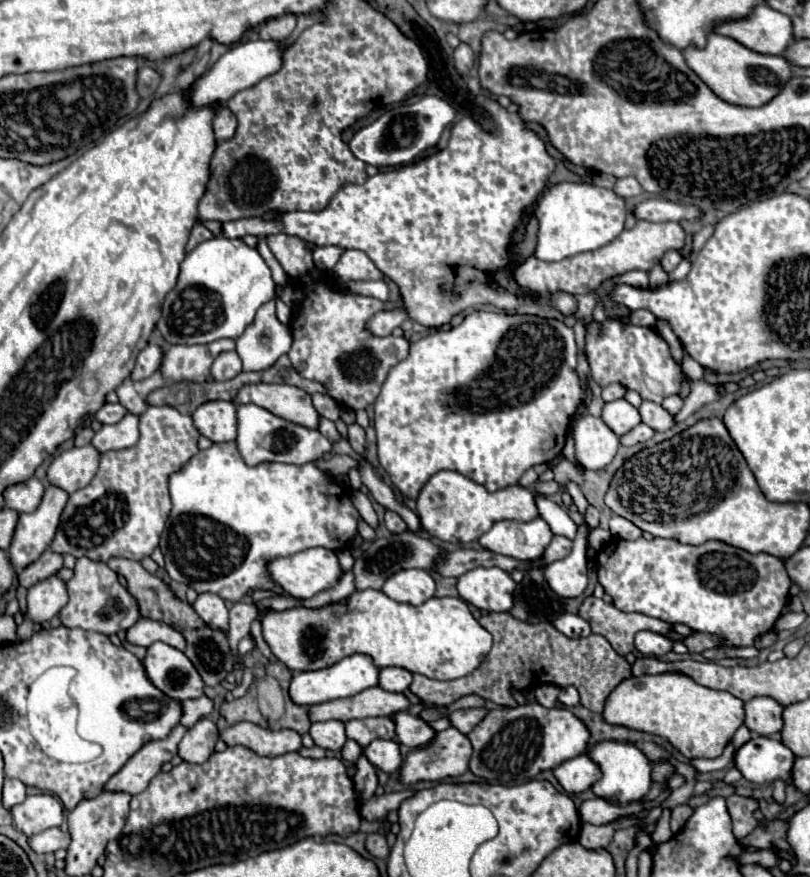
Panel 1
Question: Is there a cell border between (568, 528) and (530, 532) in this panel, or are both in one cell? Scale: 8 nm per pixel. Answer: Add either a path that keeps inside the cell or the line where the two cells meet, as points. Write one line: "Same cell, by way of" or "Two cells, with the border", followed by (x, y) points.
Two cells, with the border (541, 516), (546, 520), (546, 523), (548, 523), (550, 529), (552, 530), (552, 533), (555, 536)

